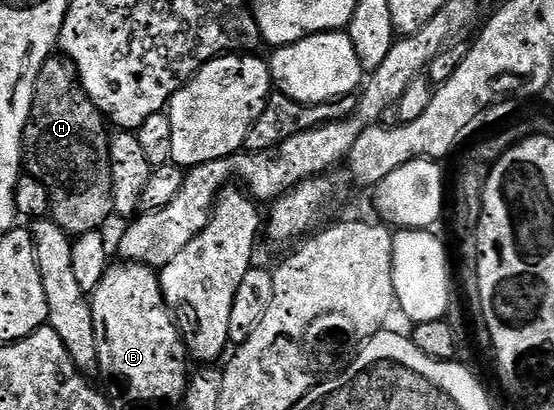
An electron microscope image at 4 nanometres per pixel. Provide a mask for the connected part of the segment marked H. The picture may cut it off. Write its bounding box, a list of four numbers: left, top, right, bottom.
[22,54,113,238]

